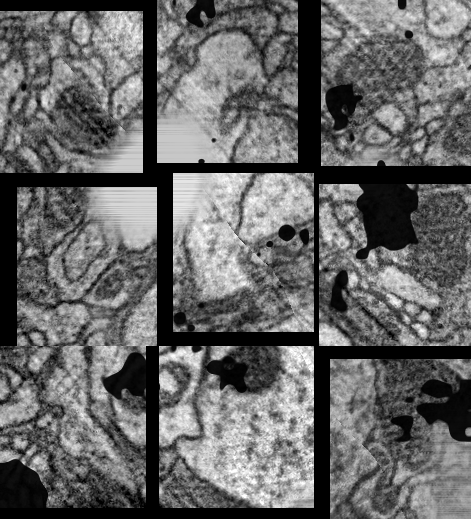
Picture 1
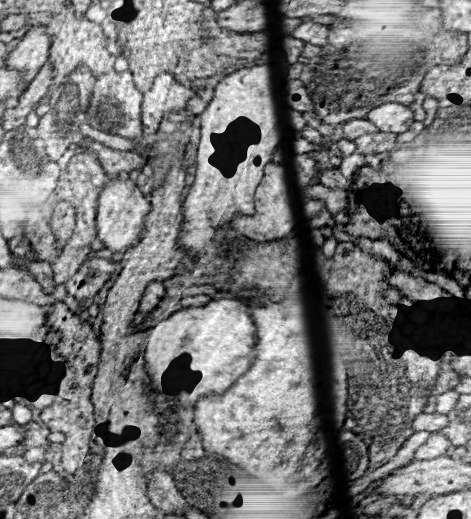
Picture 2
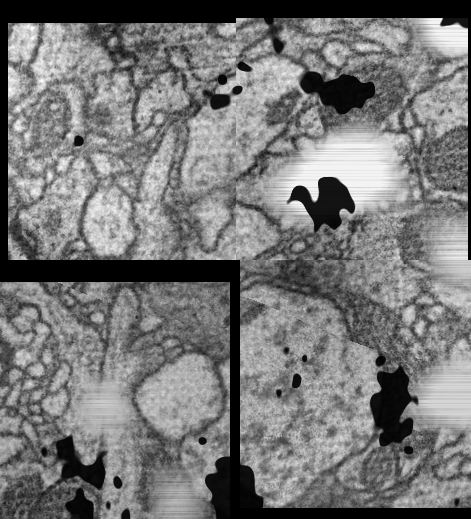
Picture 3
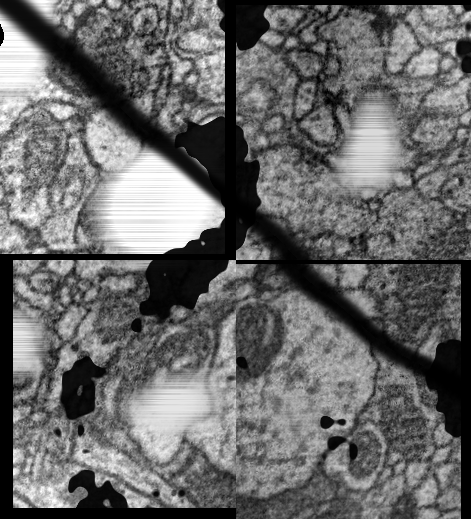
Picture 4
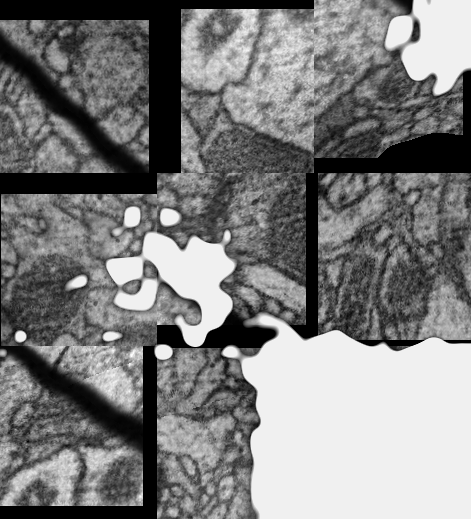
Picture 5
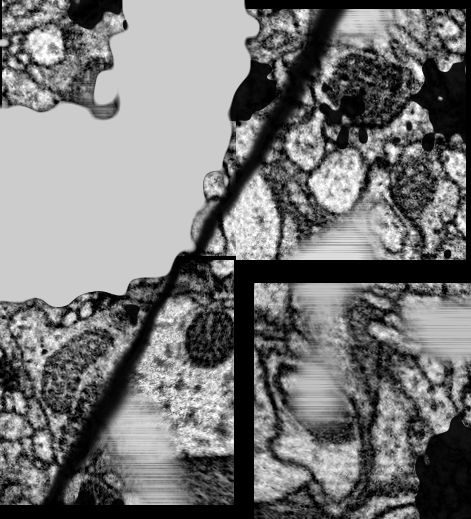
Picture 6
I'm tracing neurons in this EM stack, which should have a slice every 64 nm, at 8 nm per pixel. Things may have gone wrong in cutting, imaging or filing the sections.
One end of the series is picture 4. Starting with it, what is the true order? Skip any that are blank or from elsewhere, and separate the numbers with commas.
4, 6, 1, 5, 2, 3

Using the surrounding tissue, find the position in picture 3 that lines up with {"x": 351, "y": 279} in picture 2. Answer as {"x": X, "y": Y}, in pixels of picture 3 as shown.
{"x": 361, "y": 275}

